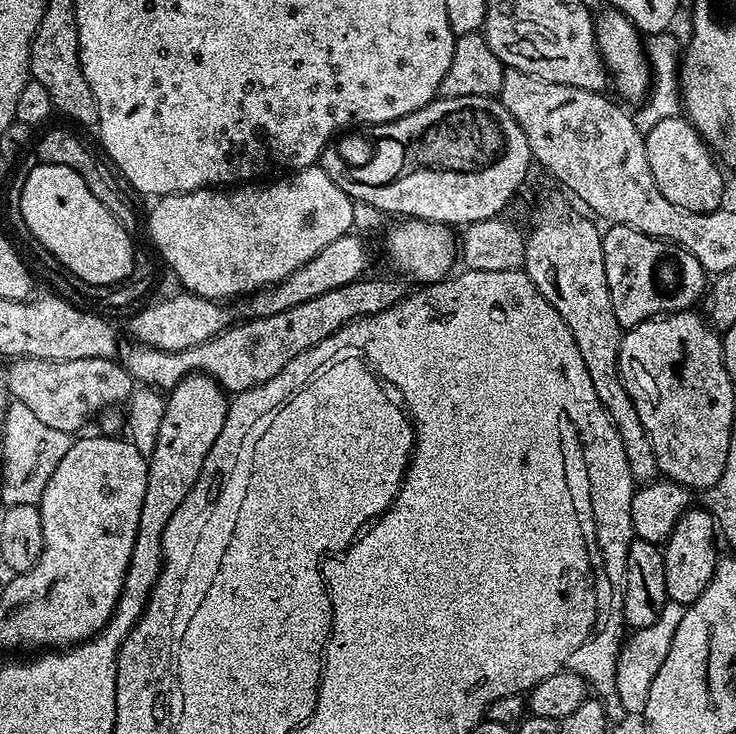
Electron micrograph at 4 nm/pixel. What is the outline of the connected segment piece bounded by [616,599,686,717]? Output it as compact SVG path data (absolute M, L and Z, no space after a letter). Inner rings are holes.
M667 599L662 610L650 626L635 629L621 643L618 662L616 663L616 693L621 706L629 717L639 717L646 706L646 698L650 698L650 686L654 686L654 678L658 670L662 670L662 662L666 662L666 654L670 654L670 642L674 642L674 634L678 634L678 626L682 626L685 605Z

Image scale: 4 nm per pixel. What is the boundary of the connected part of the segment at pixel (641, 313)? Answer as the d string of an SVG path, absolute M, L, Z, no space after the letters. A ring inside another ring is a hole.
M613 224L603 233L606 286L621 329L638 326L653 316L687 312L706 291L706 273L698 258L671 240L635 232L630 226Z

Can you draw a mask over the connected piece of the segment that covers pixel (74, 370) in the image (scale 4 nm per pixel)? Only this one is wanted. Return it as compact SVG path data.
M16 358L7 365L7 369L9 397L25 405L44 425L71 434L84 430L79 430L79 428L86 427L88 420L95 421L101 412L113 406L123 405L134 387L132 375L115 359L29 360Z

